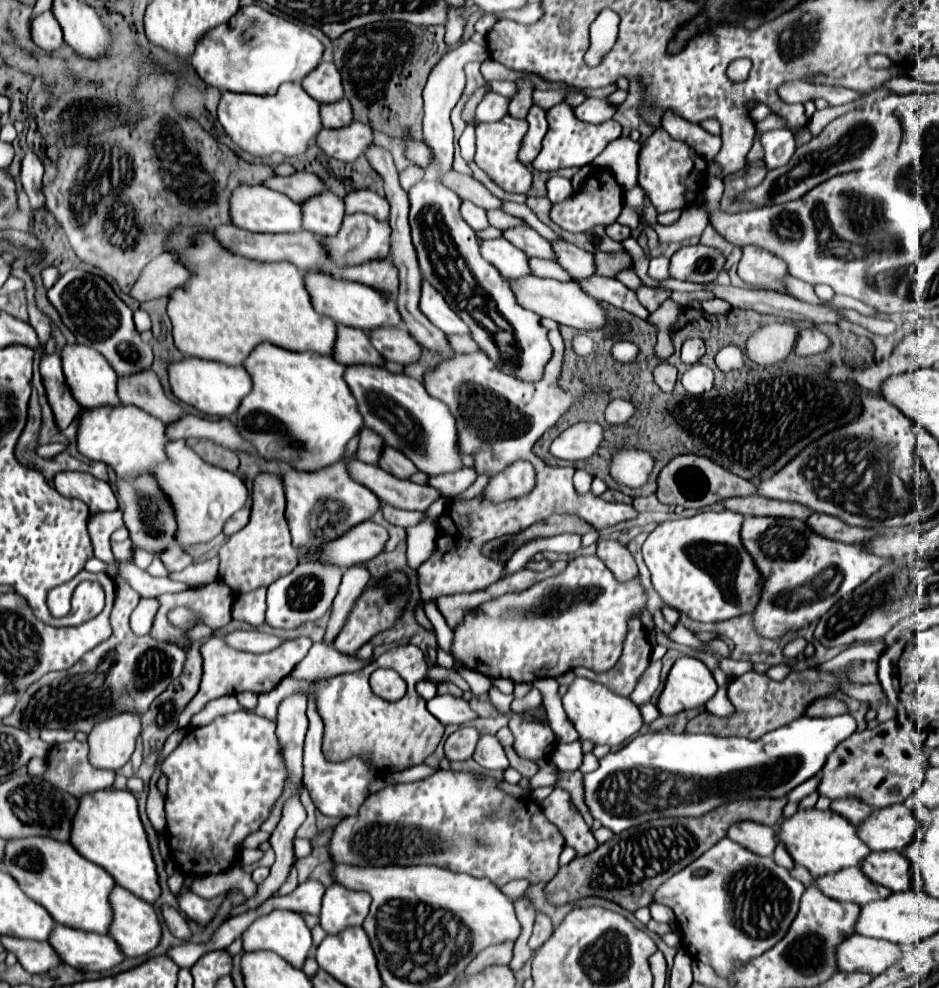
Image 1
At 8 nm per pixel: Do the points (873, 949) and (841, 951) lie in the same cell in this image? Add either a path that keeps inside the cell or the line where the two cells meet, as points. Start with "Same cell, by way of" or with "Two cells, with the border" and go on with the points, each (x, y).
Same cell, by way of (857, 944)

